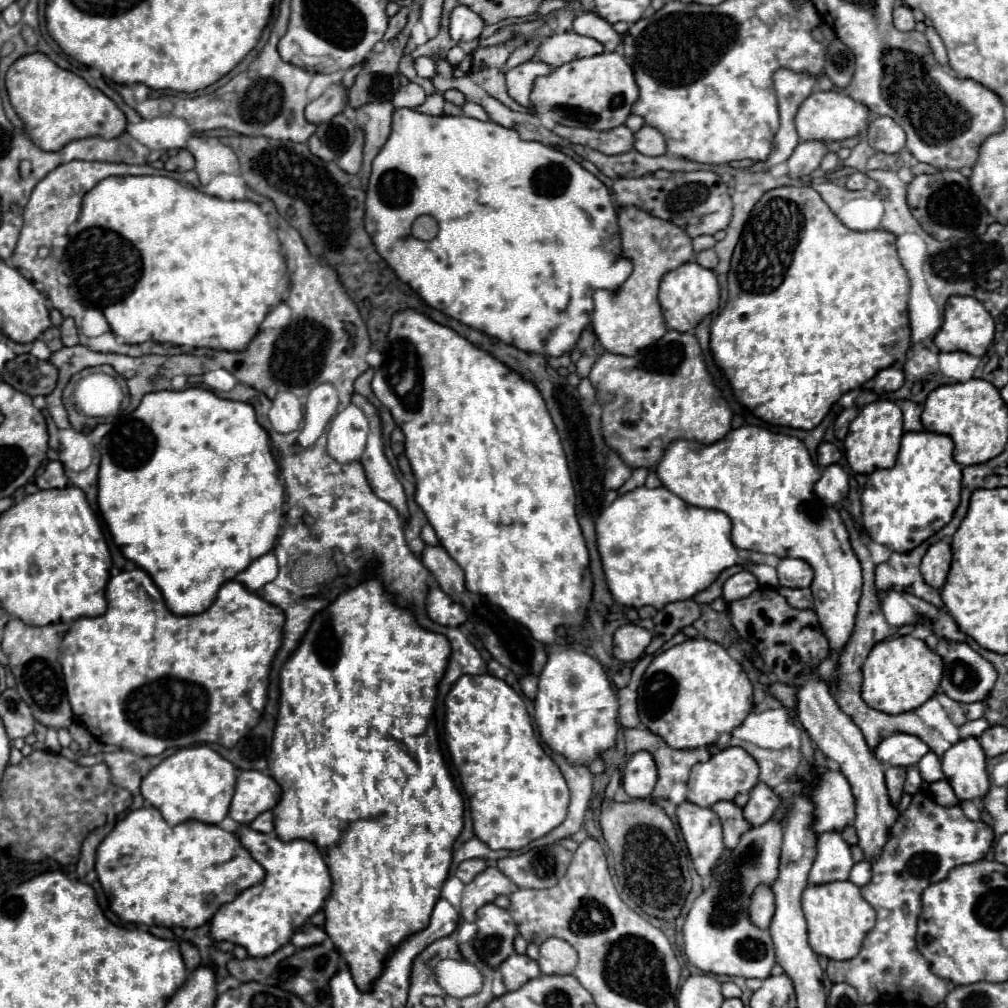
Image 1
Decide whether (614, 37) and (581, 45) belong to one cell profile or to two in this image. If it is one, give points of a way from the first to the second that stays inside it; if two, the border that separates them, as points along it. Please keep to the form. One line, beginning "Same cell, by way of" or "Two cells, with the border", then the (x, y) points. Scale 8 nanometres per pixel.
Two cells, with the border (572, 30), (576, 34), (598, 40), (600, 44), (604, 45), (605, 51)

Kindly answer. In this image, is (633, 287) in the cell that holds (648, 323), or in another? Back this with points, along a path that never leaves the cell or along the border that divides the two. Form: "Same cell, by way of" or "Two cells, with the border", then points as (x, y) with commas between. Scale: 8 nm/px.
Same cell, by way of (642, 315), (634, 308)

